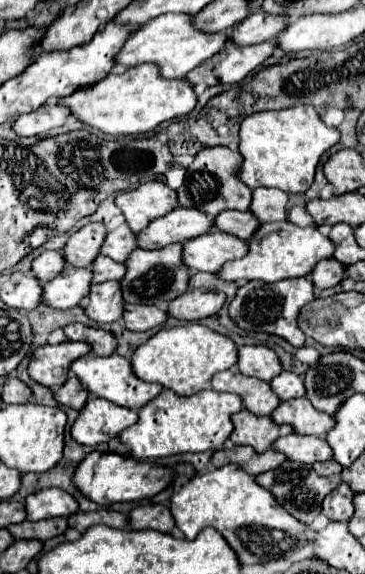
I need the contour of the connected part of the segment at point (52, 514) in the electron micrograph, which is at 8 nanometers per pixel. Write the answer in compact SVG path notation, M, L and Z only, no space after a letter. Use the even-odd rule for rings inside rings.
M46 488L26 498L26 520L32 522L56 518L56 516L68 518L74 512L78 512L76 500L60 488Z

